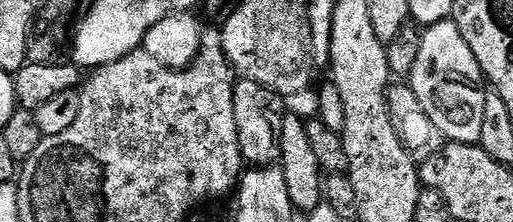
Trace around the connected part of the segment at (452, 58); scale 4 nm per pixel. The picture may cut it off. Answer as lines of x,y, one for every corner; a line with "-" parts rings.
453,19
431,24
423,32
426,33
418,44
414,65
410,68
409,91
434,123
434,132
437,135
447,136
447,141
456,144
478,146
481,142
488,91
482,67
476,62
468,42
464,42
462,31

